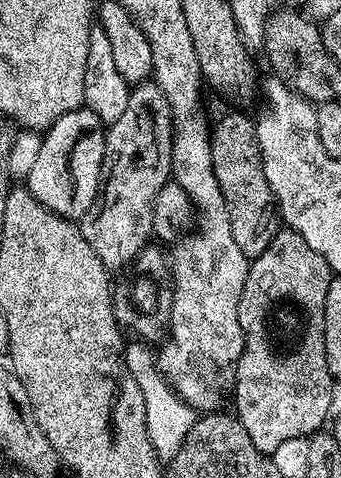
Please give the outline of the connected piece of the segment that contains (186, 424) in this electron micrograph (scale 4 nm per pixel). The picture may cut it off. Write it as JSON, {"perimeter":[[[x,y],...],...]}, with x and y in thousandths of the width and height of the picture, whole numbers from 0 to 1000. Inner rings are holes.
{"perimeter":[[[419,711],[375,713],[370,718],[361,751],[390,778],[390,795],[402,795],[402,812],[413,812],[413,828],[425,828],[425,862],[431,864],[431,902],[437,921],[449,929],[455,948],[469,960],[499,962],[531,937],[548,906],[578,881],[578,860],[499,808],[466,776],[457,743],[440,732],[434,718]]]}

